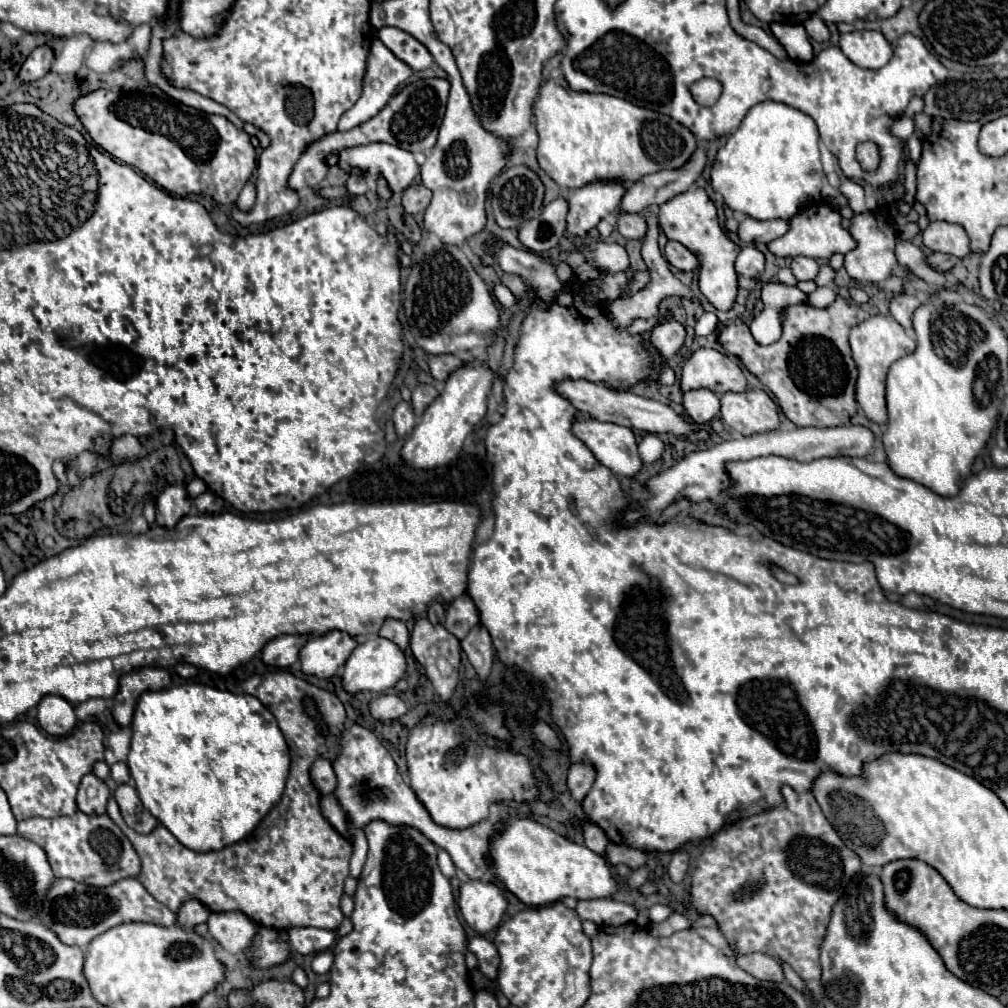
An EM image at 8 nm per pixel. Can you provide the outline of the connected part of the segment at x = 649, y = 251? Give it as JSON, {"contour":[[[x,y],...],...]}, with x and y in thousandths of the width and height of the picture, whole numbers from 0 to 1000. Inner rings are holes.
{"contour":[[[641,206],[641,208],[637,208],[635,212],[639,214],[639,218],[641,218],[641,222],[643,222],[641,236],[637,238],[637,256],[639,256],[639,260],[641,260],[641,264],[643,264],[645,280],[643,280],[637,288],[633,288],[631,292],[627,292],[627,294],[615,294],[615,296],[611,296],[609,300],[603,302],[603,312],[605,312],[605,315],[607,315],[607,319],[609,319],[611,323],[621,323],[621,321],[623,321],[625,317],[629,317],[629,315],[641,315],[641,317],[649,315],[649,312],[653,310],[653,304],[655,304],[655,298],[657,298],[657,296],[663,296],[663,294],[688,296],[688,292],[685,290],[685,286],[679,284],[673,276],[669,276],[667,270],[663,268],[663,260],[661,260],[661,256],[657,254],[657,250],[655,250],[655,246],[653,246],[653,230],[655,230],[655,226],[653,226],[653,216],[651,216],[649,208],[647,208],[647,206]]]}

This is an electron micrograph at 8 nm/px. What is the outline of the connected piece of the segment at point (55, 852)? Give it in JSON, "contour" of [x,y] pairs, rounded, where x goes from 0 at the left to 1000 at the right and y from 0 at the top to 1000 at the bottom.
{"contour":[[[75,806],[73,810],[60,810],[60,812],[28,812],[18,815],[18,829],[36,835],[44,841],[48,855],[54,863],[56,871],[71,871],[89,879],[109,879],[121,871],[137,869],[139,867],[139,851],[135,843],[131,841],[129,833],[123,829],[123,825],[105,810],[87,810],[83,806]]]}

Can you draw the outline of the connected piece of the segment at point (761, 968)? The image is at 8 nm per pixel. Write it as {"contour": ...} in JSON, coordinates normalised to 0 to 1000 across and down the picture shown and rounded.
{"contour":[[[740,946],[730,948],[730,954],[736,962],[746,966],[752,972],[766,972],[766,974],[778,974],[776,958],[772,952],[764,950],[762,946]]]}

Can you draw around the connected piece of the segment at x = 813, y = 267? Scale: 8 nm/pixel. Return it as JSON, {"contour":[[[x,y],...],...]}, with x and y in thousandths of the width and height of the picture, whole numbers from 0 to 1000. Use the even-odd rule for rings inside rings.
{"contour":[[[790,254],[784,260],[784,266],[786,266],[786,272],[790,274],[790,278],[808,278],[812,268],[813,268],[813,262],[808,256]]]}

